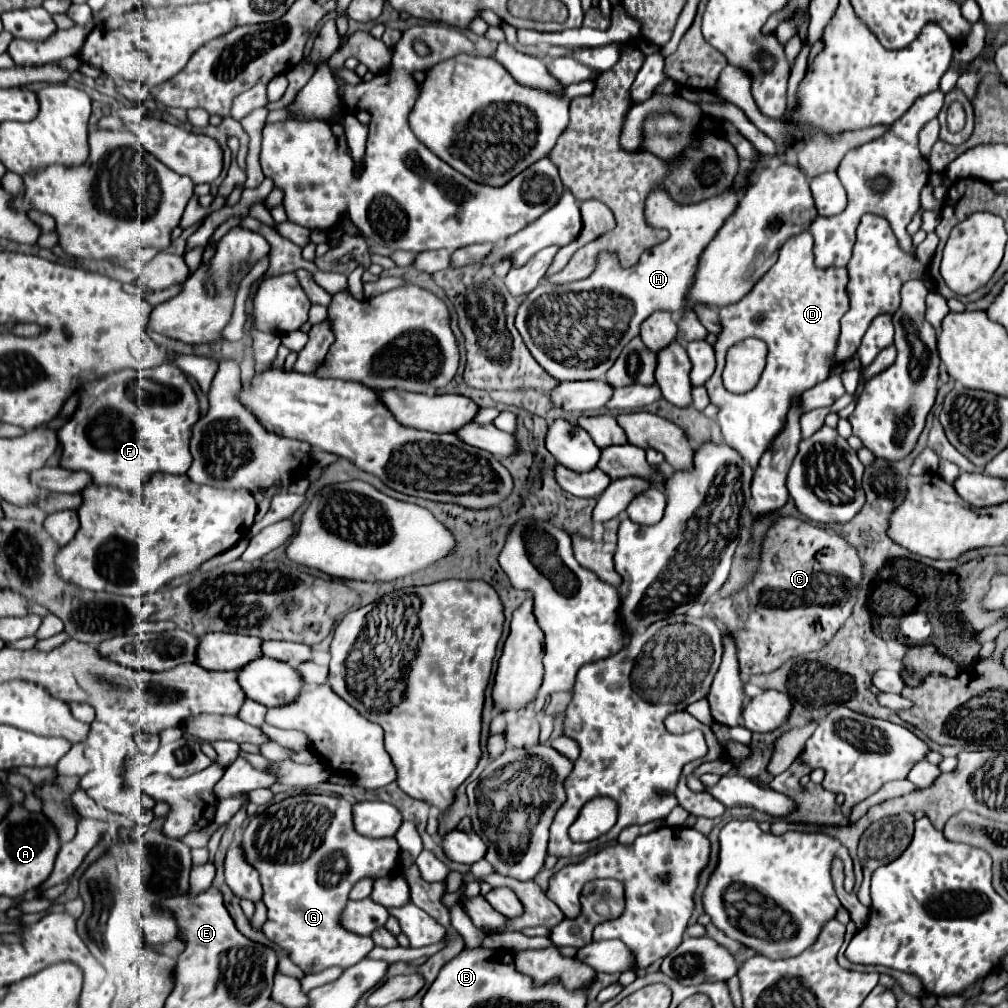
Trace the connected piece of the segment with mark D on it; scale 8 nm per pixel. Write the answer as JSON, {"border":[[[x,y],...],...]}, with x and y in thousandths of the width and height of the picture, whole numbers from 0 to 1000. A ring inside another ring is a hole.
{"border":[[[796,229],[794,233],[784,235],[774,251],[772,251],[772,259],[766,263],[766,267],[746,285],[746,289],[742,293],[738,293],[732,301],[720,303],[712,307],[712,314],[714,314],[714,324],[716,328],[710,332],[710,340],[706,342],[710,348],[710,368],[708,372],[700,378],[700,386],[702,386],[702,394],[704,398],[712,404],[712,420],[716,424],[716,432],[718,438],[726,443],[730,443],[730,447],[734,447],[734,451],[738,451],[738,455],[742,455],[742,459],[746,463],[750,463],[750,459],[754,457],[754,451],[762,445],[762,439],[766,439],[766,436],[776,428],[778,424],[778,414],[782,410],[782,404],[786,400],[786,394],[794,392],[796,388],[812,382],[815,376],[821,374],[823,370],[823,354],[829,346],[829,336],[833,330],[833,316],[835,313],[841,309],[841,291],[839,291],[839,281],[841,281],[841,269],[839,267],[831,267],[831,265],[821,265],[821,267],[813,267],[808,263],[808,253],[806,253],[806,233],[804,229]],[[742,334],[750,334],[756,336],[762,344],[762,352],[760,352],[760,364],[756,368],[756,374],[752,378],[752,382],[736,392],[724,390],[718,386],[716,382],[716,366],[718,366],[718,354],[720,348],[736,336]]]}

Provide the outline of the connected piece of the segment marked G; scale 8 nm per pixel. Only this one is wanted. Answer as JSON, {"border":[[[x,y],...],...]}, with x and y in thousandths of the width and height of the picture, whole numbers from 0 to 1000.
{"border":[[[294,789],[278,797],[270,797],[258,809],[252,809],[246,820],[240,826],[240,842],[244,856],[248,856],[258,866],[258,876],[262,880],[262,898],[265,902],[265,913],[260,920],[262,928],[282,941],[292,957],[302,965],[315,965],[323,959],[337,957],[347,959],[363,949],[371,939],[367,930],[355,930],[347,924],[341,924],[335,916],[339,902],[343,900],[347,882],[361,870],[377,872],[395,866],[395,848],[397,840],[391,830],[367,832],[359,830],[349,820],[347,811],[349,797],[341,791],[327,789]]]}

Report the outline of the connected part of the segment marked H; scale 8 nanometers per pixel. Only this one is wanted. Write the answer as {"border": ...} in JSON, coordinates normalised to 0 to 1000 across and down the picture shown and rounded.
{"border":[[[724,186],[718,191],[712,191],[694,201],[675,203],[675,201],[667,201],[667,197],[659,193],[659,189],[647,189],[641,201],[641,217],[647,223],[661,225],[665,229],[665,235],[659,241],[639,249],[635,259],[625,267],[613,265],[611,255],[607,253],[595,253],[593,265],[583,277],[563,281],[563,283],[548,283],[540,279],[528,291],[524,291],[518,303],[514,305],[512,326],[516,328],[528,354],[554,378],[571,378],[571,376],[577,378],[577,376],[599,374],[601,368],[607,364],[607,360],[613,356],[617,344],[621,344],[623,338],[633,332],[635,320],[643,313],[647,313],[647,309],[659,307],[659,309],[667,309],[669,314],[673,314],[673,311],[677,309],[683,297],[683,289],[688,283],[688,273],[692,269],[692,259],[696,249],[708,237],[708,233],[720,221],[720,217],[730,209],[734,191],[736,189],[730,191],[730,186]]]}

